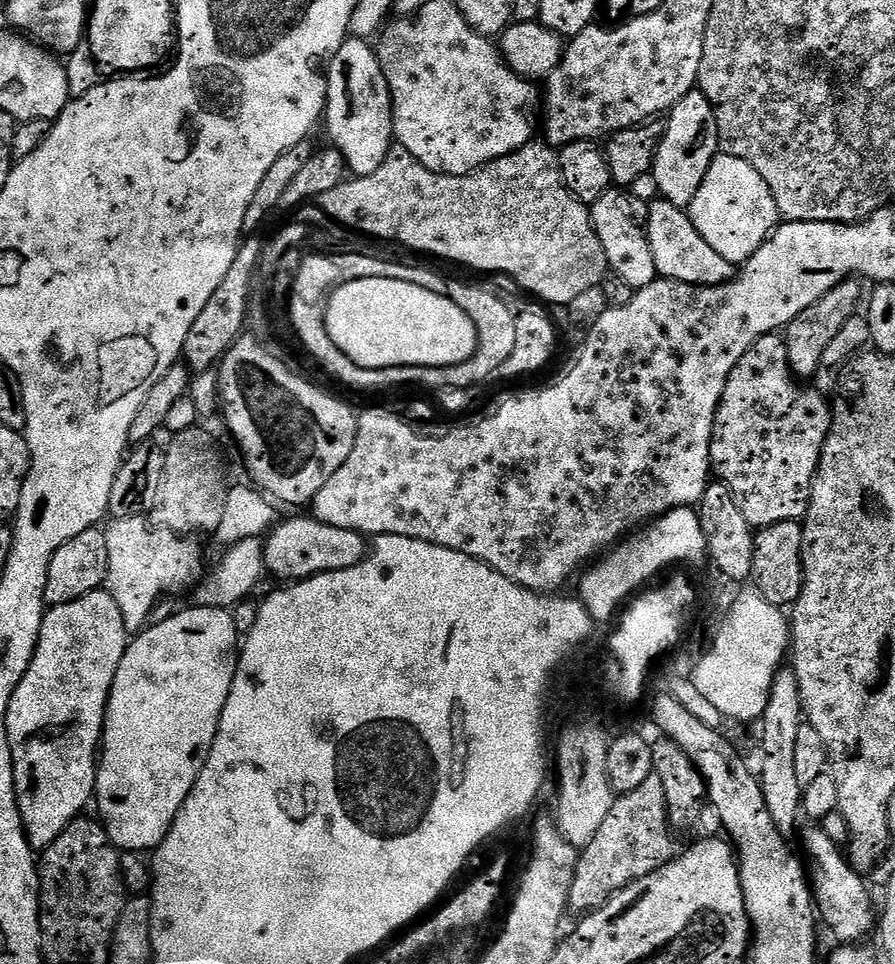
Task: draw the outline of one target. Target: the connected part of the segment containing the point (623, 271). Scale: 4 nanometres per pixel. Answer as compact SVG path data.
M609 190L598 198L598 202L590 205L592 213L592 225L598 234L598 242L602 242L602 250L606 250L608 267L615 275L622 278L622 282L630 282L633 290L639 290L650 286L658 278L654 266L654 254L650 254L650 242L648 241L648 204L645 201L634 198L628 190Z

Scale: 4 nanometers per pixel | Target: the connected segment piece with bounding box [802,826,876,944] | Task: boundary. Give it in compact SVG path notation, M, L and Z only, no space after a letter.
M810 826L803 838L802 856L806 865L813 899L821 921L830 927L839 943L861 943L876 926L876 909L872 906L865 880L849 861L840 855L835 842L818 826Z

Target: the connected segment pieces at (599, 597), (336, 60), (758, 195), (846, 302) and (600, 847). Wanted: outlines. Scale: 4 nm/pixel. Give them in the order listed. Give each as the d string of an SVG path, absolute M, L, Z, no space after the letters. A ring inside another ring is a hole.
M675 508L673 512L657 516L647 526L621 539L607 555L597 559L579 577L578 599L592 615L593 621L608 620L612 615L615 617L645 587L643 584L647 580L654 579L659 572L664 572L675 564L696 564L700 559L705 559L708 551L699 515L692 508Z
M349 38L345 40L337 52L327 61L326 79L328 95L326 97L326 124L328 120L328 136L331 147L337 148L344 155L348 171L353 177L374 174L378 166L386 158L388 149L393 147L392 131L392 95L386 82L386 74L382 74L382 66L376 57L376 48L367 39Z
M717 154L710 170L706 170L706 178L702 178L702 186L698 186L698 194L694 194L686 211L698 234L706 238L726 262L737 266L743 266L761 248L781 219L774 194L762 174L758 174L750 162L723 154Z
M856 278L844 280L838 286L834 286L834 290L830 290L822 298L818 298L818 302L814 302L814 306L806 306L806 310L802 310L802 314L798 314L798 318L791 320L787 328L783 329L786 358L790 362L793 376L803 378L803 376L812 376L815 372L821 371L820 363L826 346L830 346L830 342L837 336L838 330L842 330L842 326L846 326L846 322L850 322L850 318L857 315L859 308L856 307L859 304L861 307L860 284L861 281Z
M650 775L637 789L617 795L593 841L580 852L574 886L570 886L569 909L573 913L587 914L601 908L616 892L676 859L678 848L672 841L672 835L674 832L668 823L666 790L662 790L662 778Z

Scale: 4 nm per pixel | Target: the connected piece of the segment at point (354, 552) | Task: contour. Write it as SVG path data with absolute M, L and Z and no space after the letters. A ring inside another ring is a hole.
M308 514L283 520L267 533L264 540L264 567L269 577L277 576L280 582L308 580L323 572L346 570L364 560L366 540L361 533L323 524Z

